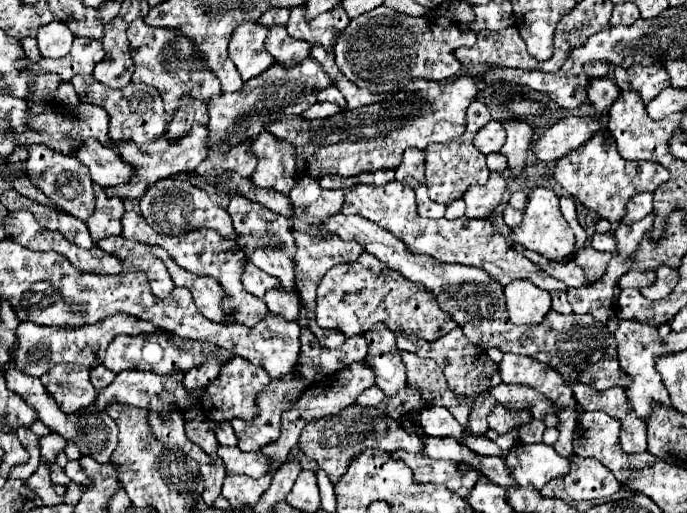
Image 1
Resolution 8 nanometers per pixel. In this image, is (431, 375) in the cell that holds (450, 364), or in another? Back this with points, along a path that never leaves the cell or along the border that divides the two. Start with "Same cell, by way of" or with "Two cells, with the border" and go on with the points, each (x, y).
Two cells, with the border (401, 352), (407, 351), (408, 353), (418, 355), (418, 357), (433, 359), (444, 372), (450, 389), (470, 399)

